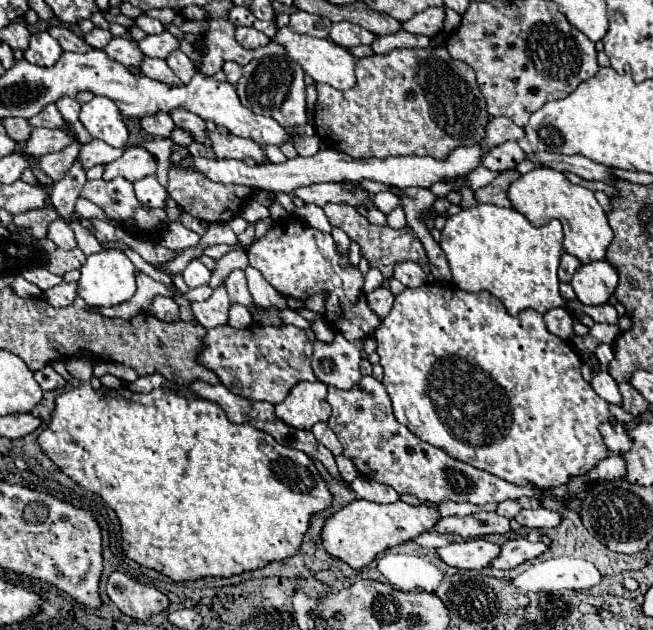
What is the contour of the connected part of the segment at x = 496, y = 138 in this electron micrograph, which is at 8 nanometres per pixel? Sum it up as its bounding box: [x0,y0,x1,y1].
[484,116,524,146]

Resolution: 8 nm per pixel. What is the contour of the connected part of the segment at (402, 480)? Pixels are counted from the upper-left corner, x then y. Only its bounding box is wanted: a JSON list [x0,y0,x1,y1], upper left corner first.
[326,376,542,504]

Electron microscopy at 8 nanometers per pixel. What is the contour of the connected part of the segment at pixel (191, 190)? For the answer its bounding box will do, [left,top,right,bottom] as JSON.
[168,170,252,222]

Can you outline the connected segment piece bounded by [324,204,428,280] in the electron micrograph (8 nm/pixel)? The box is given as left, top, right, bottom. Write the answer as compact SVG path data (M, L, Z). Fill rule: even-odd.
M326 204L324 212L326 212L326 216L328 216L332 226L342 228L348 234L348 238L360 246L360 254L368 260L370 268L378 268L386 280L392 276L394 264L398 264L398 262L412 260L412 262L416 262L420 266L428 264L426 250L424 250L422 242L416 238L412 228L406 226L402 230L394 230L390 226L374 226L374 224L370 224L366 220L366 216L360 214L358 208L350 206L350 204Z

